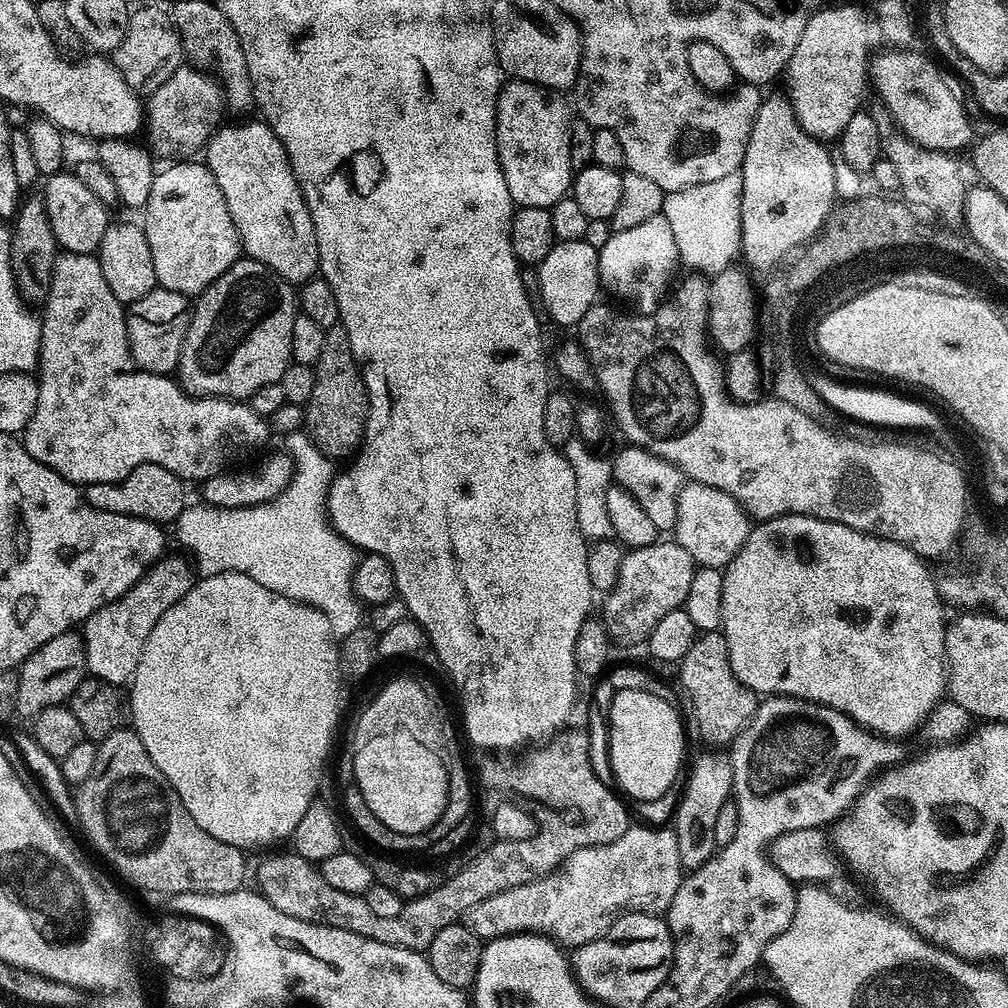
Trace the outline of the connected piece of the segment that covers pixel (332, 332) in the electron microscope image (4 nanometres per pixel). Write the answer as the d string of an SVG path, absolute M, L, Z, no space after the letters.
M337 322L322 332L321 354L314 365L314 394L306 405L306 431L313 442L330 458L351 457L359 449L368 421L368 391L350 350L350 338L343 324Z

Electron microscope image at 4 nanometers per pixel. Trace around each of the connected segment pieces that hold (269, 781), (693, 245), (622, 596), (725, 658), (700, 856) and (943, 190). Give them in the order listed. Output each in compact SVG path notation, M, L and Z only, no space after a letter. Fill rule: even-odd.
M223 572L197 579L191 590L174 602L162 618L158 618L158 626L150 630L150 638L146 638L142 658L130 681L130 724L139 734L142 746L146 746L146 754L150 754L154 766L166 774L178 798L182 798L182 806L186 806L190 818L194 818L206 834L214 834L214 838L241 850L264 848L279 840L287 841L294 826L298 826L298 818L302 818L302 814L306 814L308 807L317 799L324 759L328 756L328 747L340 720L340 684L338 638L330 630L326 614L309 604L299 604L274 590L266 590L266 586L254 582L254 578L246 574Z
M739 172L726 174L726 178L718 178L714 182L702 182L702 186L690 186L680 192L665 195L662 214L666 222L670 222L670 230L674 233L674 246L678 246L681 265L689 264L689 269L700 274L715 274L724 271L733 263L732 260L741 255L740 233L740 196L742 195L742 178Z
M672 538L625 551L616 578L618 586L612 586L606 593L614 594L615 590L616 596L610 598L605 595L602 600L602 610L610 610L610 614L614 614L614 622L620 622L614 628L624 634L615 643L620 646L643 645L654 626L658 626L670 610L683 608L686 593L690 590L690 578L694 578L697 567L690 554L686 554L686 550L682 550L682 546Z
M723 631L705 632L697 635L694 646L679 661L678 684L684 687L688 700L692 703L692 716L700 727L700 736L709 740L712 746L728 746L736 735L748 727L748 721L758 707L757 693L738 682L730 666L730 654ZM724 744L724 745L720 745Z
M708 750L692 764L692 773L684 784L684 793L680 796L680 805L676 808L674 831L678 840L678 854L685 869L701 868L717 851L714 838L714 825L718 810L733 795L732 762L723 751Z
M873 99L870 113L877 123L878 138L880 139L880 155L887 158L890 163L896 164L896 176L900 179L899 195L907 203L913 200L916 204L924 204L948 221L964 218L964 203L968 197L968 188L964 184L964 176L960 173L960 164L955 155L930 150L918 146L904 135L892 121L892 116L886 110L880 99Z

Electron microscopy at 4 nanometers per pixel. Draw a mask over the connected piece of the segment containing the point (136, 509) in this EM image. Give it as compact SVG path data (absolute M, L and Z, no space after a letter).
M143 464L118 484L90 484L83 489L83 494L98 510L117 512L127 516L137 516L143 520L149 520L161 526L168 526L180 517L180 512L186 506L184 500L185 481L180 480L170 470L166 470L157 464Z

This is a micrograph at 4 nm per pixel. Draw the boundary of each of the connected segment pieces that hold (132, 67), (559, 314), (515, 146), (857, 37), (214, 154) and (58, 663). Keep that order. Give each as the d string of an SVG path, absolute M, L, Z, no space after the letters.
M148 4L145 8L131 9L126 34L110 59L118 74L122 74L126 86L130 86L137 96L147 98L185 63L186 57L171 15L156 4Z
M587 239L553 243L550 254L546 254L546 258L538 266L540 276L540 295L538 300L539 303L544 303L544 308L548 311L549 318L556 324L579 325L580 319L586 314L586 310L590 310L590 306L597 303L599 296L596 295L601 295L600 271L598 270L600 253L595 243L593 245L588 243Z
M509 79L496 99L496 149L513 205L551 210L569 195L574 179L570 162L570 115L563 95L525 80Z
M840 4L837 8L825 6L814 13L810 22L806 22L806 30L802 30L802 38L798 38L798 46L794 46L794 54L788 59L786 77L788 76L788 92L786 99L800 123L800 129L821 142L835 141L846 130L847 123L861 111L864 100L864 87L870 84L870 57L876 43L882 37L877 21L867 16L856 4Z
M259 123L217 127L208 142L206 163L218 182L218 190L222 190L222 198L226 198L226 210L230 210L230 218L240 235L241 249L289 284L303 286L317 275L320 267L312 215L306 206L304 195L300 193L300 183L292 172L282 142L278 142L267 123Z
M69 630L58 634L58 638L50 638L50 642L38 646L38 650L31 652L24 663L19 665L16 712L27 718L35 718L50 706L67 705L74 690L78 690L78 686L85 680L87 672L86 646L79 631Z

